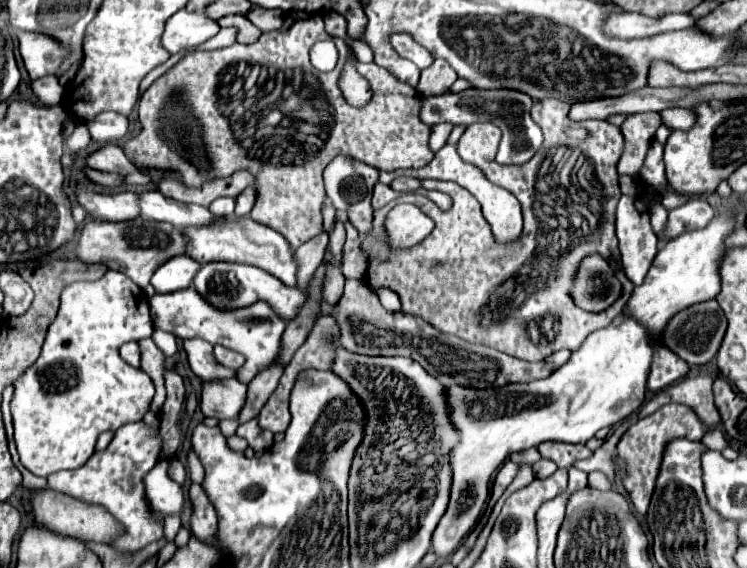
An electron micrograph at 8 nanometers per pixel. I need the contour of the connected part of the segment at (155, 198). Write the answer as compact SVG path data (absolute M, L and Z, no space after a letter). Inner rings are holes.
M158 190L154 192L142 192L140 196L142 216L158 222L170 222L178 228L190 228L190 226L208 226L218 220L218 216L210 214L208 208L176 202L172 198L166 198Z

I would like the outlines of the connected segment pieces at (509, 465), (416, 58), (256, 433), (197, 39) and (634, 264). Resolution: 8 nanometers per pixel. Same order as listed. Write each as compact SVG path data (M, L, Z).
M506 460L506 462L504 462L504 466L500 468L500 472L498 472L496 480L494 480L494 486L492 486L492 492L498 492L498 498L500 498L500 496L502 496L502 492L508 488L508 484L514 480L516 472L518 472L518 466L516 466L514 462Z
M406 32L395 33L390 36L390 44L394 46L394 50L406 58L406 60L412 60L420 70L428 68L432 62L434 62L434 56L424 48L420 46L410 34Z
M258 418L240 424L238 430L236 430L236 434L240 438L244 438L248 442L248 446L254 448L256 452L264 452L266 448L272 446L272 432L270 430L262 430L258 426Z
M180 10L166 22L162 44L170 54L176 54L182 48L202 44L204 40L216 36L218 30L218 22L214 22L208 14Z
M622 196L616 210L616 236L620 240L622 268L632 284L642 284L656 256L658 238L652 232L644 202L634 196Z

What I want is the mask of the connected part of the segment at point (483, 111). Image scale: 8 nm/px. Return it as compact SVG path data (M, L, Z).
M464 90L460 94L438 94L422 98L422 110L420 120L428 126L436 126L442 122L448 124L476 124L476 122L492 122L502 130L502 142L496 156L496 162L506 164L524 164L528 162L538 146L542 144L542 132L530 118L530 108L534 100L528 98L528 94L522 94L518 90Z

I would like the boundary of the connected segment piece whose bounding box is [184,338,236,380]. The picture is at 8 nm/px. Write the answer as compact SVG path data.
M186 338L184 350L188 354L188 364L190 364L192 372L200 380L222 380L222 378L236 376L234 370L226 370L222 364L216 362L216 358L212 354L212 344L206 340Z

